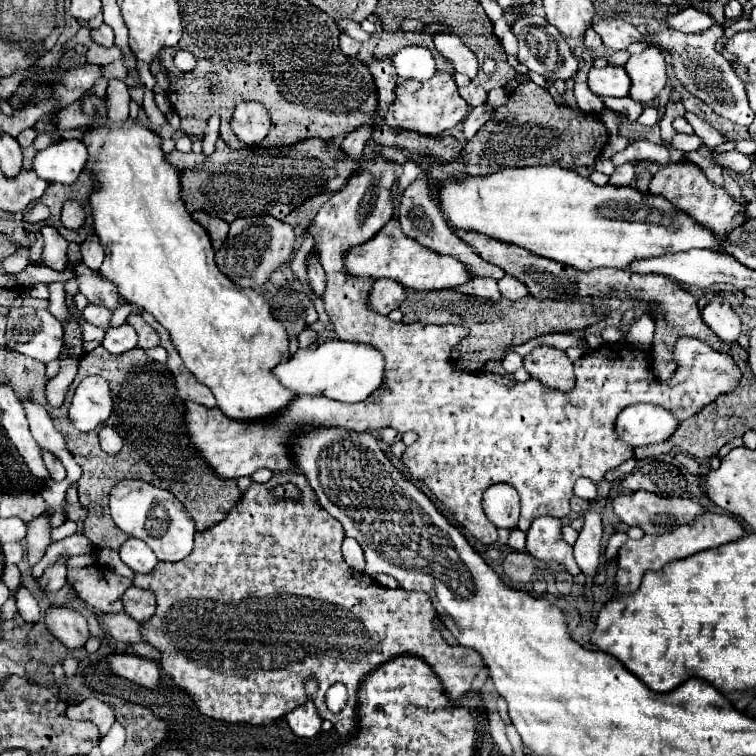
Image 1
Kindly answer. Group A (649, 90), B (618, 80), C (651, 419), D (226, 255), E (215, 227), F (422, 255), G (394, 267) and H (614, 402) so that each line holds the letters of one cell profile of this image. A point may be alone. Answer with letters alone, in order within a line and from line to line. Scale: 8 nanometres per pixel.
A
B
C
D
E
F G
H

